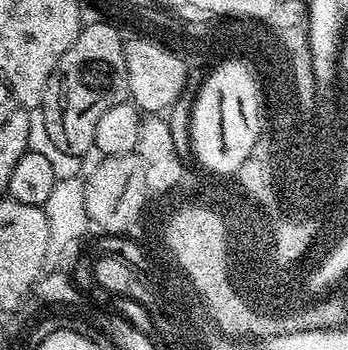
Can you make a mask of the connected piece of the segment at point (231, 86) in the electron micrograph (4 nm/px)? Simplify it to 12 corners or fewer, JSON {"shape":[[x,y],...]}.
{"shape":[[235,59],[200,81],[194,152],[217,178],[247,159],[257,83]]}

